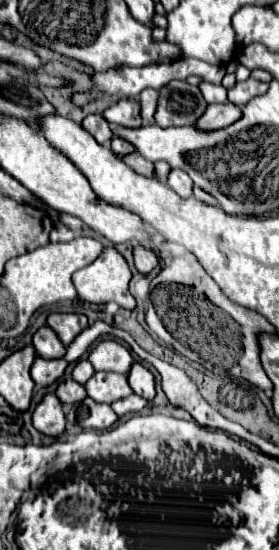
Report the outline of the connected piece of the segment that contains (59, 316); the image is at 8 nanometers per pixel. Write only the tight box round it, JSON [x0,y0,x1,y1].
[47,313,87,347]

